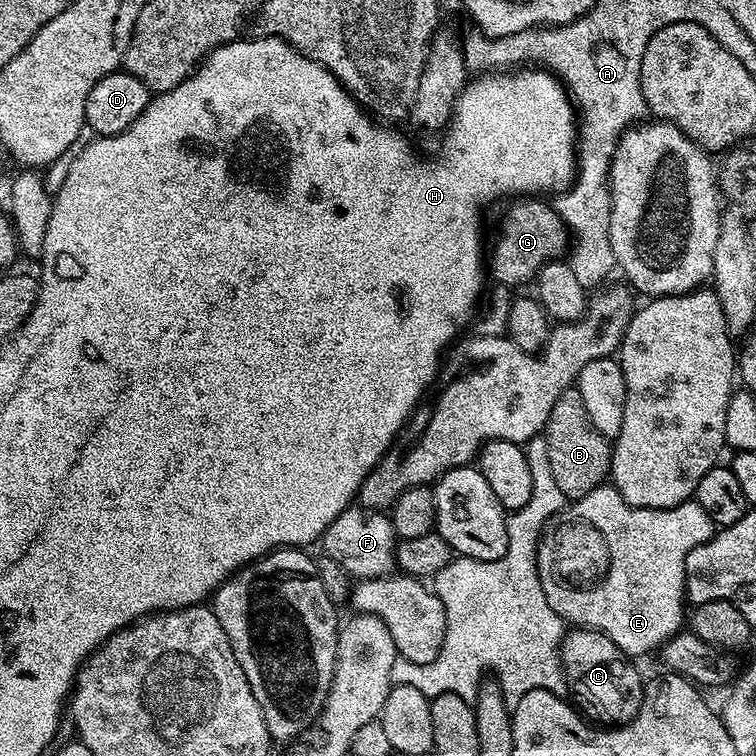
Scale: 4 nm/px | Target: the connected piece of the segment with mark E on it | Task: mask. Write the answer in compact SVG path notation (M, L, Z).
M601 486L593 490L590 494L586 494L580 500L571 501L570 507L567 509L576 522L580 522L580 516L584 516L590 524L592 524L592 530L596 530L604 542L604 548L606 548L606 558L604 558L604 564L602 568L598 570L592 570L592 572L586 572L586 576L574 576L574 574L564 574L560 568L554 568L550 566L550 561L554 556L560 556L560 542L550 542L545 536L541 535L540 544L536 547L536 569L540 575L540 585L542 590L546 594L546 602L550 602L552 609L557 612L569 625L583 626L585 628L592 628L595 632L601 632L606 634L606 638L610 638L619 648L624 651L624 655L629 658L637 658L643 652L648 652L651 648L659 649L664 643L681 631L682 625L686 620L686 597L684 594L684 563L686 562L686 554L690 554L690 550L694 550L694 546L702 546L711 540L714 535L714 525L710 514L706 514L706 510L702 510L702 506L697 504L695 499L682 502L678 506L673 508L635 508L630 506L622 498L622 494L616 488L611 486Z

